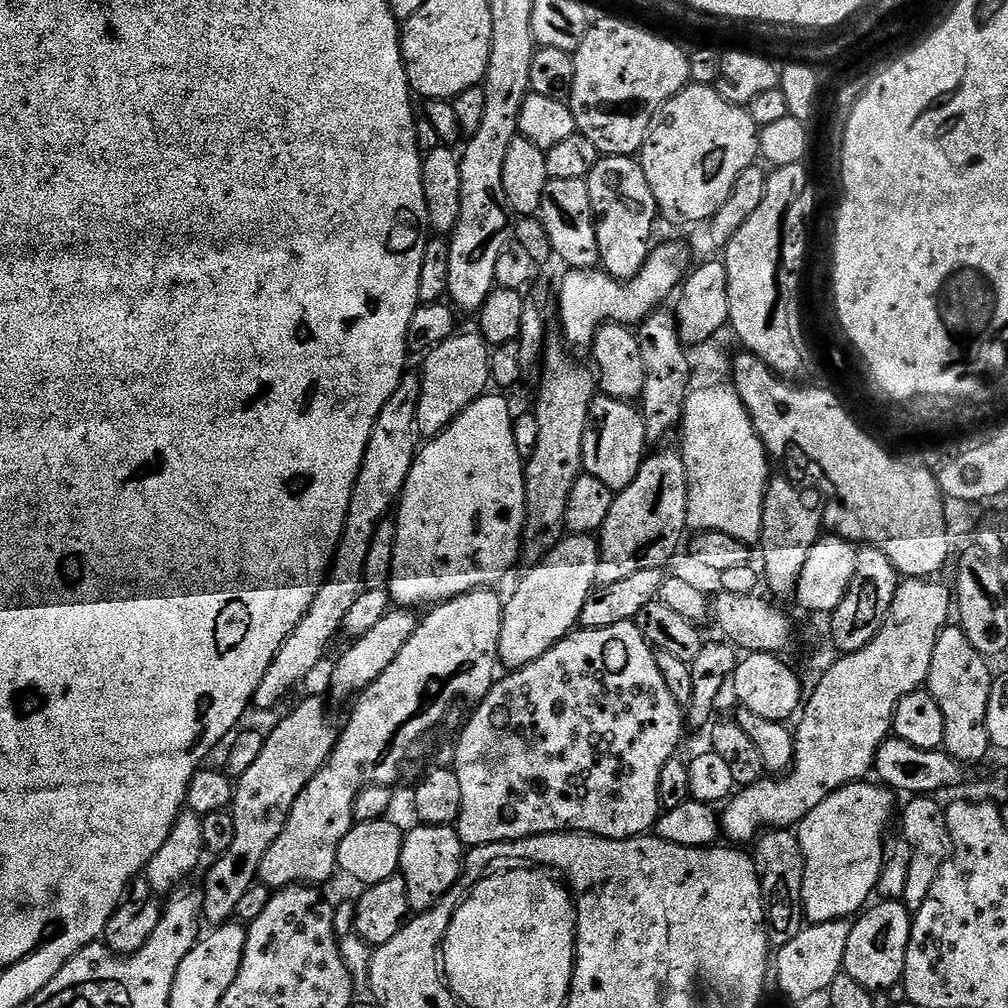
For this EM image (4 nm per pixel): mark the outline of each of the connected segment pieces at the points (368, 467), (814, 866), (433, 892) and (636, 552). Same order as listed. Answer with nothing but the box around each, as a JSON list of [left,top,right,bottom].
[[252,374,420,707],[799,782,894,924],[399,824,466,913],[596,450,688,586]]

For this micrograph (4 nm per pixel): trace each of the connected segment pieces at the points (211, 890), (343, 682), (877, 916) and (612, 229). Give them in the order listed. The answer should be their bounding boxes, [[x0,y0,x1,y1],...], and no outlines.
[[202,696,338,925],[328,607,418,701],[844,899,914,994],[588,156,658,280]]

